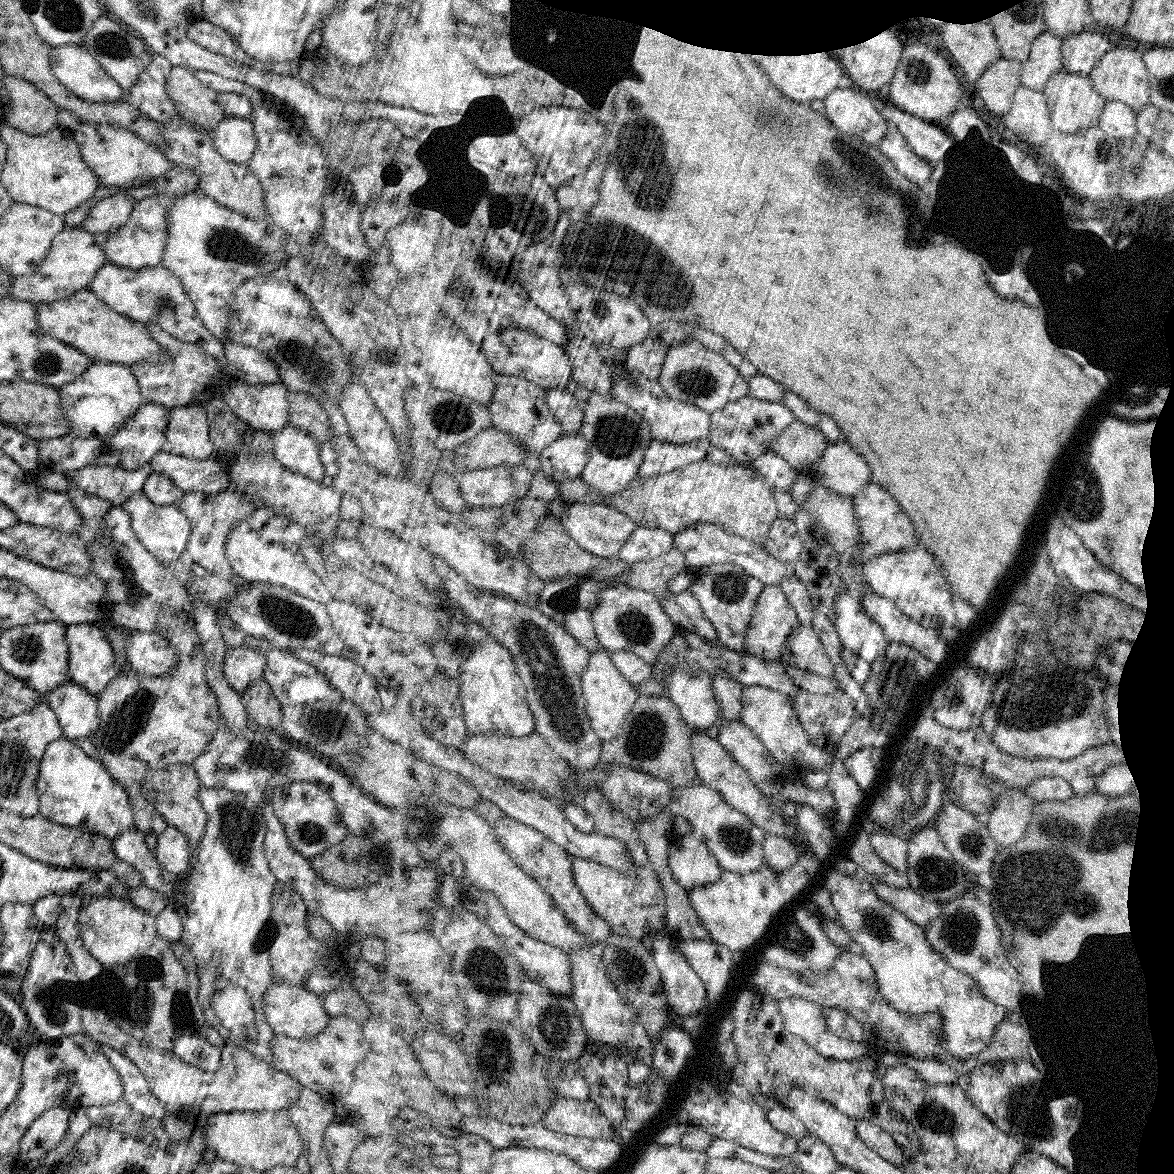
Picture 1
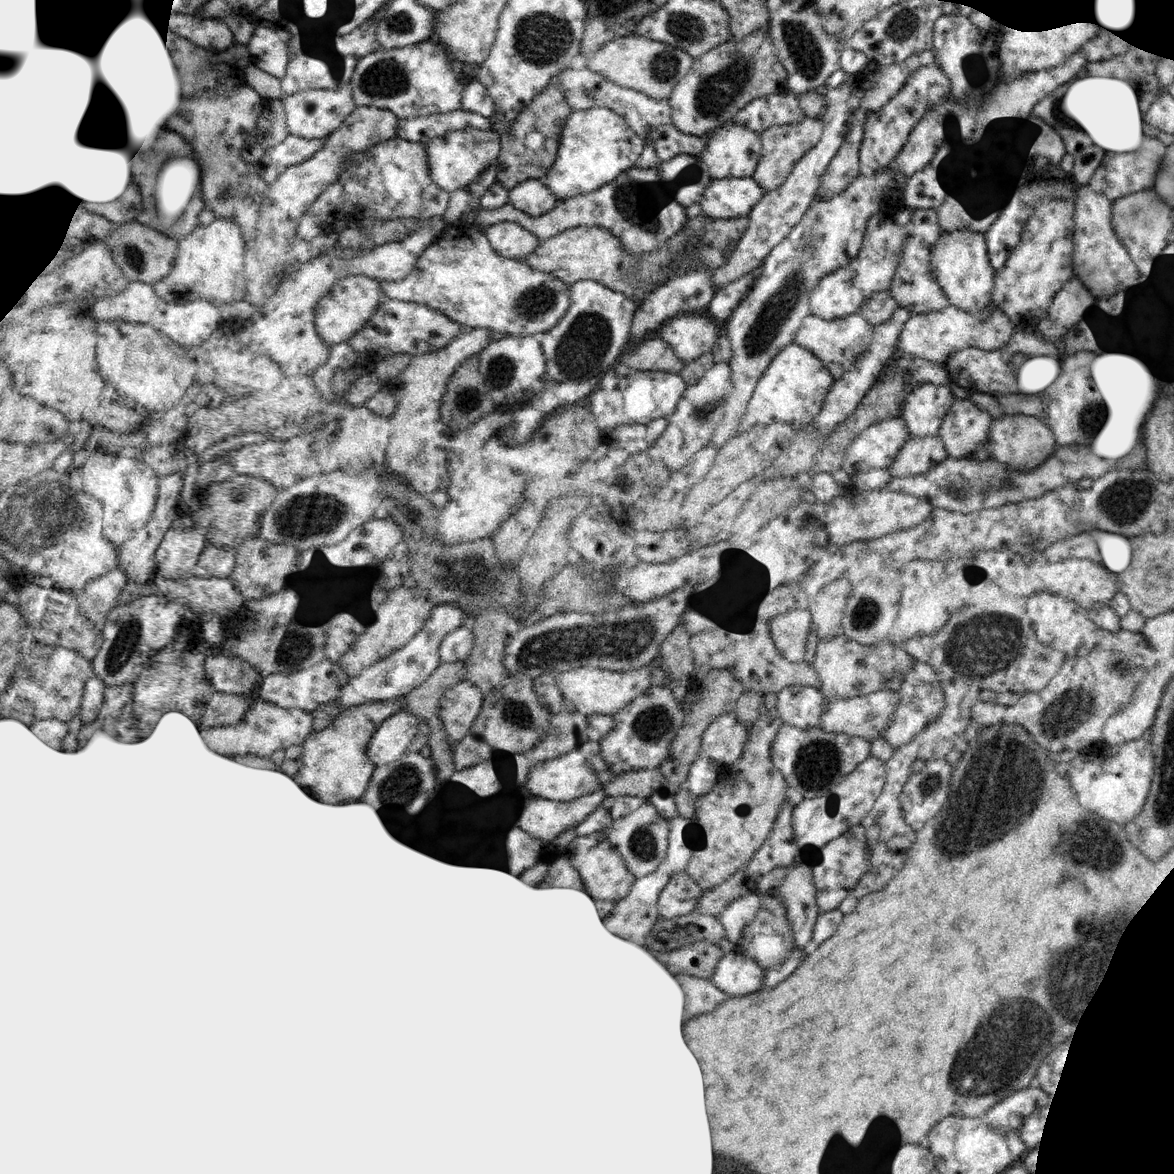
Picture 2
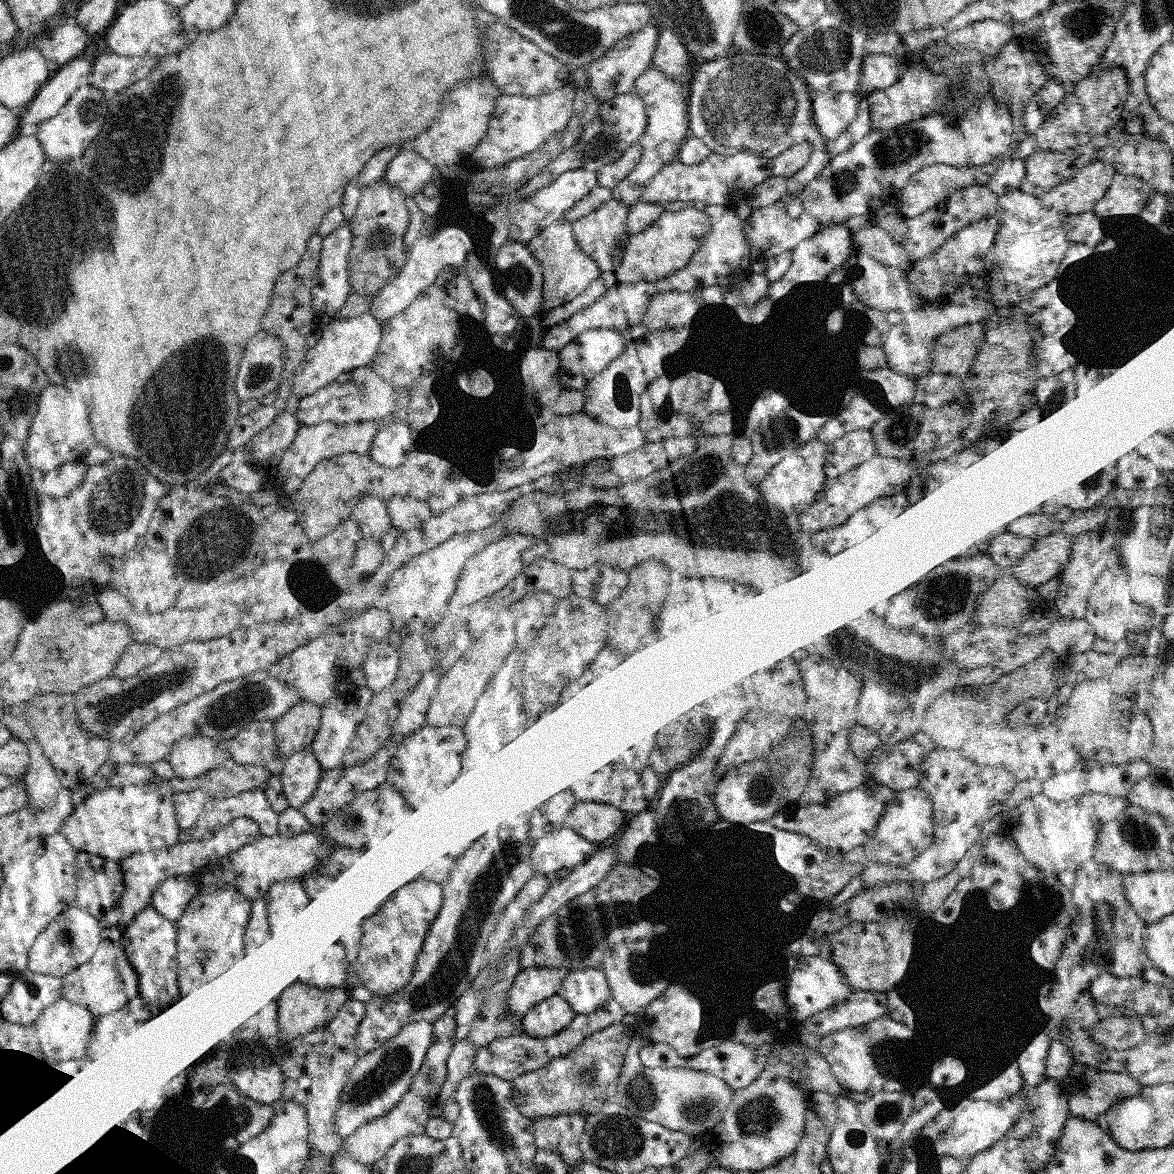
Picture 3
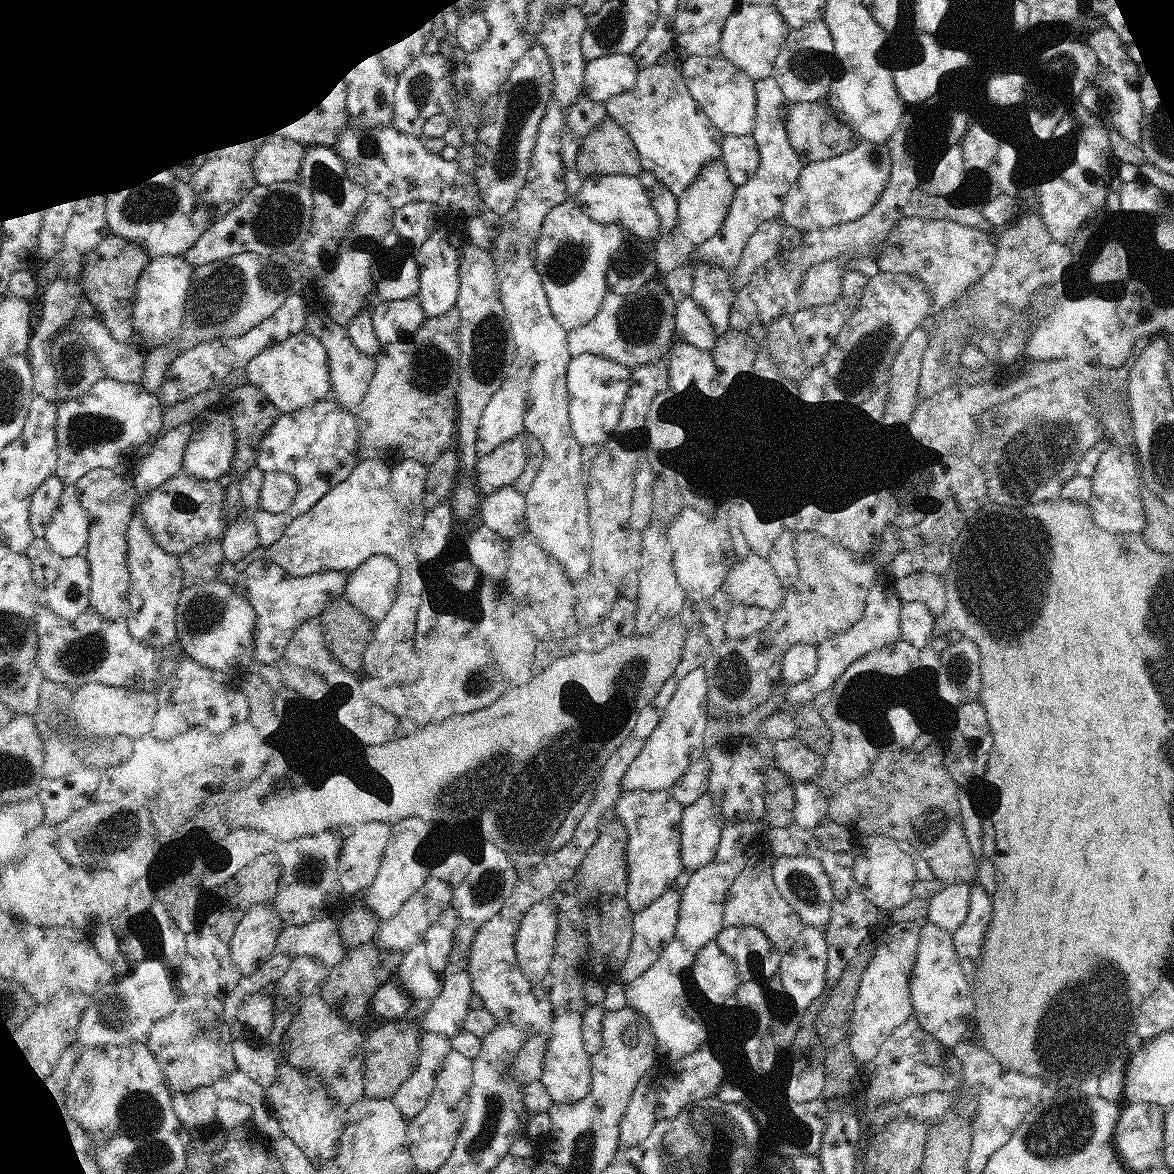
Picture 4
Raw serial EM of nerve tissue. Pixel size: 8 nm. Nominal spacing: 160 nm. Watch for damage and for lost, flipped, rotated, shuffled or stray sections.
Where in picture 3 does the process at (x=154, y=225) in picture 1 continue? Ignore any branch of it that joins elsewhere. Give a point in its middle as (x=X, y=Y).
(x=143, y=872)

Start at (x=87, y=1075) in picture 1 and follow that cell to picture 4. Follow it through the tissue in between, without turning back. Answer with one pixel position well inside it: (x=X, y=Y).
(x=65, y=536)

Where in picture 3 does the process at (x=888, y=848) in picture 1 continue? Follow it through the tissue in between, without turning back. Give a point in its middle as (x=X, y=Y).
(x=794, y=158)

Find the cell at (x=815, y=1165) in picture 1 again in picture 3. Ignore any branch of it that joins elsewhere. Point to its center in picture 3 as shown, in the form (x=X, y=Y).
(x=1083, y=226)

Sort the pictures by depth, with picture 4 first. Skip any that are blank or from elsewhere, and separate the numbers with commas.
4, 3, 2, 1

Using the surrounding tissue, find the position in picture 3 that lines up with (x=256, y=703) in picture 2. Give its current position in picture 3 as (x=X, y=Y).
(x=921, y=375)

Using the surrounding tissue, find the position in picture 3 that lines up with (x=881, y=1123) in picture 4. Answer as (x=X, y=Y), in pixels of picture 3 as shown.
(x=586, y=23)

